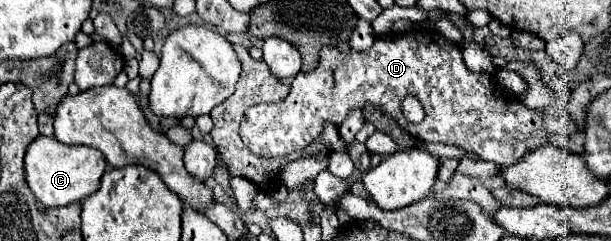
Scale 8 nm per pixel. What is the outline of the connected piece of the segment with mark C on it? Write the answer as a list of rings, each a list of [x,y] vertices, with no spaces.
[[[39,135],[25,153],[25,179],[33,195],[45,207],[63,207],[73,201],[83,201],[99,189],[101,175],[107,169],[107,161],[99,149],[83,145],[65,145],[55,137]]]

